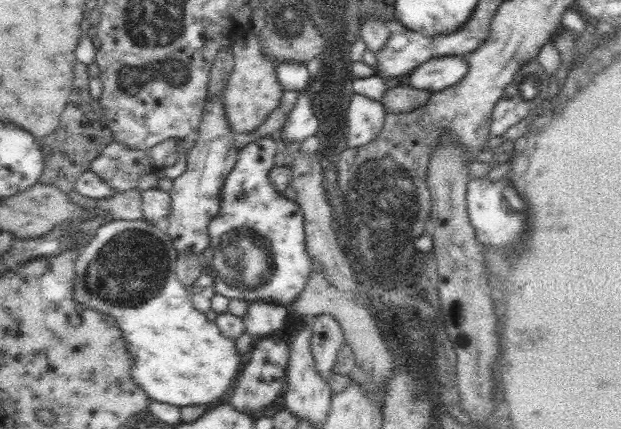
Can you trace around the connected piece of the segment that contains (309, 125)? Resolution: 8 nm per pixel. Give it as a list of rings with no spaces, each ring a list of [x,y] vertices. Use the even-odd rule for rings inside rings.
[[[309,89],[299,91],[296,106],[288,114],[283,128],[279,130],[280,137],[283,135],[285,139],[302,143],[305,139],[315,135],[318,128],[319,118],[315,116],[315,111],[313,111],[311,91]]]

